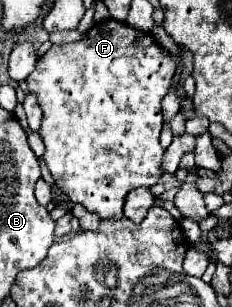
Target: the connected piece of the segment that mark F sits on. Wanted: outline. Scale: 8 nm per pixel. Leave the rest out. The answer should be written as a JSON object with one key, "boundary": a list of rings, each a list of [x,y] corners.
{"boundary":[[[105,19],[101,23],[95,23],[83,39],[75,41],[75,43],[65,43],[65,45],[53,45],[43,57],[39,57],[37,61],[37,67],[35,71],[27,77],[27,87],[31,93],[37,95],[39,99],[39,105],[43,109],[43,121],[41,121],[41,129],[39,129],[39,135],[45,143],[45,155],[43,155],[43,161],[47,163],[57,187],[73,201],[73,203],[81,203],[85,205],[89,211],[95,211],[99,213],[101,219],[107,219],[107,217],[113,217],[113,219],[119,219],[123,217],[123,201],[125,201],[125,195],[135,189],[135,187],[151,187],[159,181],[161,177],[161,157],[163,157],[163,147],[159,145],[159,133],[161,133],[161,127],[163,127],[163,115],[161,115],[161,99],[167,95],[169,87],[171,87],[171,77],[175,73],[175,67],[177,67],[177,61],[175,57],[163,49],[161,45],[157,45],[155,37],[151,33],[145,33],[145,31],[139,31],[127,23],[121,23],[121,21],[115,21],[115,19]]]}

